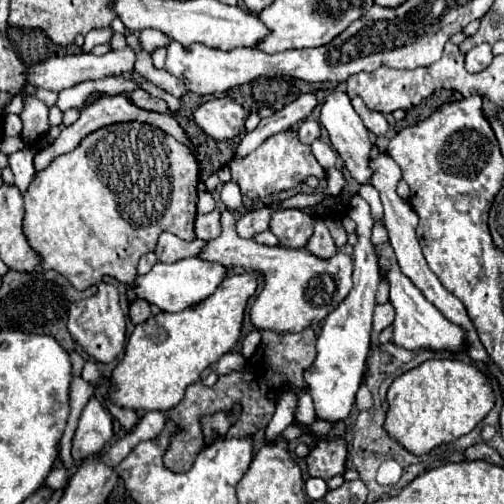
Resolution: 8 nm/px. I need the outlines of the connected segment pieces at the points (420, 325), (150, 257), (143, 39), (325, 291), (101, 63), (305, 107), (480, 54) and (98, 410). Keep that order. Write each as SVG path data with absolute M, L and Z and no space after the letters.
M363 185L359 189L359 195L371 205L371 215L375 219L375 225L373 225L373 233L371 233L371 243L375 247L375 255L377 255L377 261L379 261L379 271L381 275L385 275L385 281L389 283L389 303L395 307L395 321L393 321L393 343L409 349L409 351L415 351L415 349L433 349L433 351L441 351L441 349L447 349L447 351L461 351L465 347L465 331L461 331L461 327L449 323L449 319L445 319L441 315L441 311L429 303L425 299L425 295L413 285L413 281L401 273L399 265L397 265L397 259L395 259L395 253L393 253L393 247L389 243L389 235L387 235L387 229L385 229L385 223L383 223L383 205L381 205L381 199L379 199L379 191L373 187L373 185Z
M147 253L147 255L143 255L143 257L139 259L139 265L137 265L137 275L145 275L145 273L149 273L149 271L153 269L155 263L157 263L155 253Z
M145 29L139 33L139 43L141 43L141 49L145 49L147 53L153 53L159 47L167 47L171 39L157 29Z
M229 209L221 211L221 235L207 243L205 251L199 255L221 265L241 265L243 269L253 269L263 275L263 289L249 307L249 319L259 331L275 333L297 333L315 323L321 323L341 299L351 291L351 271L353 259L345 253L337 253L331 259L317 259L307 249L289 247L267 247L257 245L255 239L243 239L235 231L235 217Z
M127 45L121 51L109 51L107 55L93 55L93 53L79 53L79 55L67 55L67 57L49 57L45 63L33 65L27 71L27 83L33 83L35 87L43 87L49 91L63 91L77 83L89 81L89 79L103 79L111 75L127 75L133 71L135 63L135 51Z
M307 93L307 95L299 95L293 103L289 103L287 107L283 107L281 111L273 113L267 119L261 119L259 125L247 133L241 143L235 149L235 159L243 159L245 155L249 155L251 151L255 151L265 139L269 139L271 135L291 129L293 125L297 125L299 121L305 121L309 117L309 113L315 109L317 101L315 101L315 93Z
M481 43L477 47L473 47L467 55L465 55L465 69L469 73L479 73L483 71L493 59L493 53L491 53L491 45L487 43Z
M91 397L79 417L79 425L73 435L71 451L73 461L81 463L91 455L101 453L111 441L111 437L113 437L113 419L103 409L103 405L95 397Z

